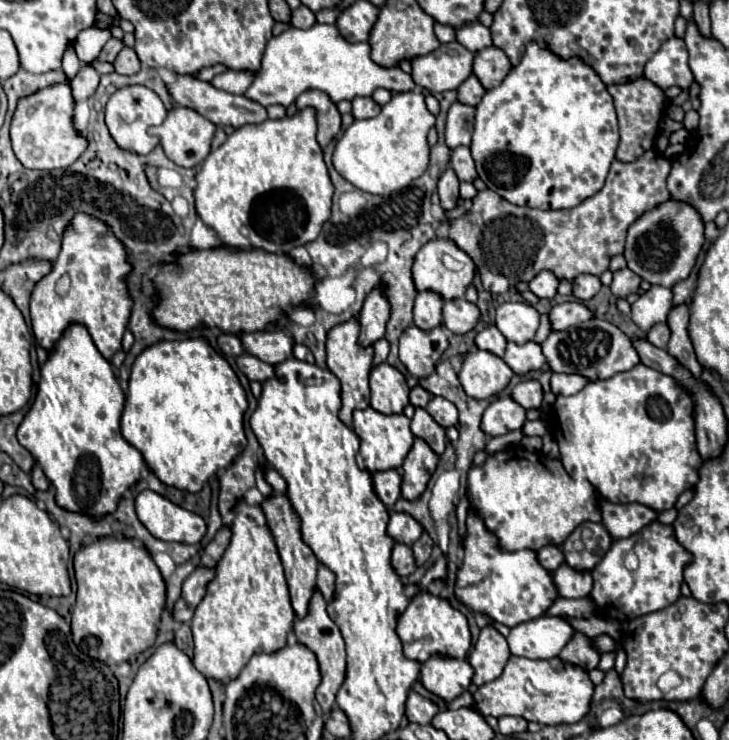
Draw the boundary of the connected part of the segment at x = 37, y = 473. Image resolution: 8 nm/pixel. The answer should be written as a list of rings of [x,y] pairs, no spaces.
[[[34,464],[30,476],[32,476],[32,484],[34,484],[34,488],[38,488],[38,490],[46,490],[46,488],[50,486],[48,478],[44,476],[44,472],[42,472],[42,468],[40,468],[38,464]]]

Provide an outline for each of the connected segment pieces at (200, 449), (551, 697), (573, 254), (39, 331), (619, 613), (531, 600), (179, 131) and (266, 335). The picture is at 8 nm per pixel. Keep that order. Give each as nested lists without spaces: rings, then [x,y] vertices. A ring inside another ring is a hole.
[[[188,338],[176,342],[158,342],[146,348],[134,362],[130,374],[128,398],[122,412],[122,436],[142,452],[148,468],[164,482],[184,492],[200,492],[202,486],[246,448],[244,412],[248,408],[246,392],[240,386],[230,364],[214,352],[206,340]]]
[[[510,656],[508,664],[504,666],[504,672],[496,680],[476,690],[474,702],[484,716],[500,718],[510,714],[538,724],[574,724],[590,712],[592,694],[594,684],[584,668],[566,664],[560,658],[530,660],[522,656]],[[526,680],[548,680],[548,690],[540,694],[528,694],[524,688]]]
[[[648,150],[644,156],[640,156],[636,162],[630,164],[614,160],[602,190],[586,198],[576,208],[568,208],[568,210],[522,208],[510,204],[508,200],[502,200],[502,196],[498,196],[496,192],[482,190],[472,200],[472,210],[466,212],[462,218],[450,222],[448,238],[472,258],[484,290],[490,290],[492,294],[504,294],[510,288],[514,288],[518,282],[530,282],[542,270],[552,272],[558,280],[570,280],[570,282],[578,274],[600,276],[602,272],[608,270],[610,258],[624,252],[626,230],[634,220],[638,220],[638,212],[642,216],[646,210],[656,208],[658,204],[668,200],[668,188],[666,188],[668,172],[670,172],[670,162],[662,154],[656,154],[654,150]]]
[[[76,214],[72,226],[64,232],[62,252],[54,262],[52,272],[36,284],[30,298],[32,328],[38,344],[50,352],[70,324],[82,324],[90,332],[100,354],[110,360],[120,350],[122,334],[130,318],[132,300],[124,282],[128,272],[130,264],[126,262],[126,250],[116,236],[112,236],[108,226],[92,216]],[[62,276],[70,278],[70,290],[64,298],[56,294],[56,282]]]
[[[652,522],[638,534],[616,540],[610,552],[606,552],[606,556],[594,566],[594,586],[590,592],[590,600],[598,608],[604,608],[606,616],[618,622],[628,622],[632,618],[638,618],[640,614],[662,610],[678,600],[680,584],[684,580],[682,572],[690,560],[692,556],[678,544],[678,540],[674,540],[674,528]],[[628,550],[634,550],[640,560],[640,566],[636,570],[624,568],[624,554]]]
[[[472,510],[466,518],[466,538],[462,540],[462,548],[464,560],[456,572],[454,594],[456,600],[466,604],[472,612],[486,614],[494,622],[514,628],[522,622],[544,616],[554,600],[558,600],[552,572],[546,572],[546,568],[538,564],[536,552],[502,552],[502,548],[498,548],[498,536],[494,536]]]
[[[174,108],[158,128],[166,156],[182,168],[198,166],[210,152],[216,126],[190,108]]]
[[[270,328],[264,332],[250,332],[240,336],[242,346],[248,354],[260,358],[266,364],[280,364],[292,356],[292,338],[288,338],[280,328]]]

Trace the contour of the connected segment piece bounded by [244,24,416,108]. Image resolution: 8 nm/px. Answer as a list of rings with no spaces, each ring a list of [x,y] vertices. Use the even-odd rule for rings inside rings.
[[[314,24],[308,30],[300,30],[290,26],[280,36],[272,38],[264,50],[262,68],[254,76],[250,88],[246,90],[246,98],[270,106],[282,104],[290,106],[302,92],[306,90],[322,90],[330,96],[330,100],[354,100],[358,96],[370,96],[376,88],[386,88],[394,92],[410,92],[416,90],[416,84],[410,74],[396,68],[382,68],[370,58],[368,42],[346,42],[336,26],[330,24]]]

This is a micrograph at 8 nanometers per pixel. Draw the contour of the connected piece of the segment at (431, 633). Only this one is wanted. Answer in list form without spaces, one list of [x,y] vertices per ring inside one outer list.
[[[420,592],[418,596],[412,598],[404,614],[398,618],[396,632],[402,642],[404,656],[420,664],[436,654],[464,660],[470,650],[470,630],[466,618],[458,610],[454,610],[446,600],[440,600],[430,592]]]

